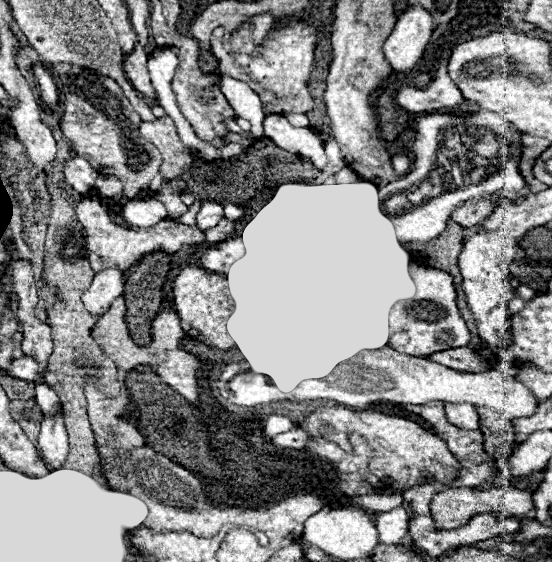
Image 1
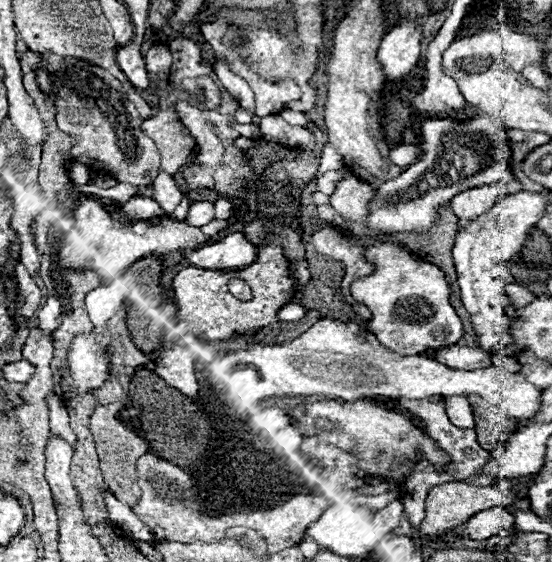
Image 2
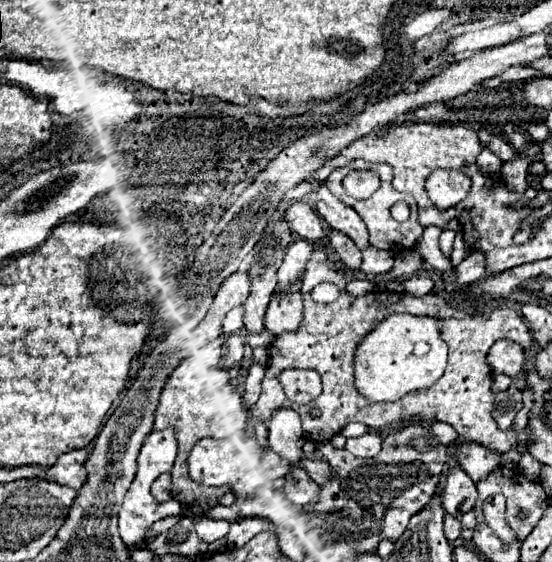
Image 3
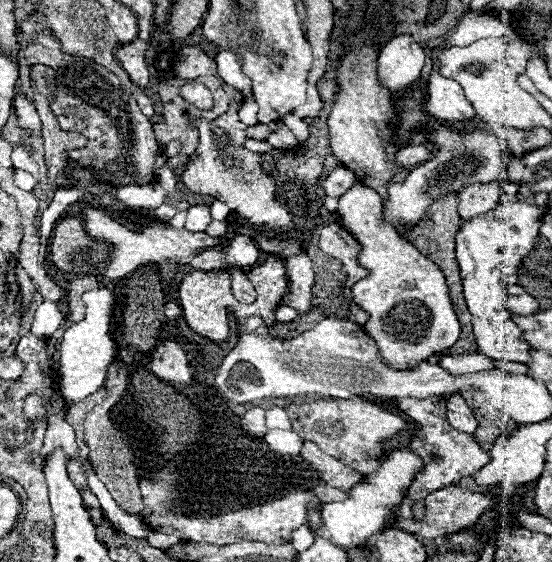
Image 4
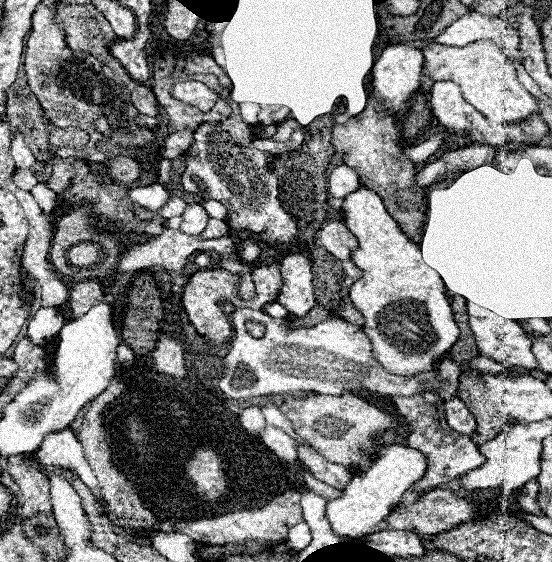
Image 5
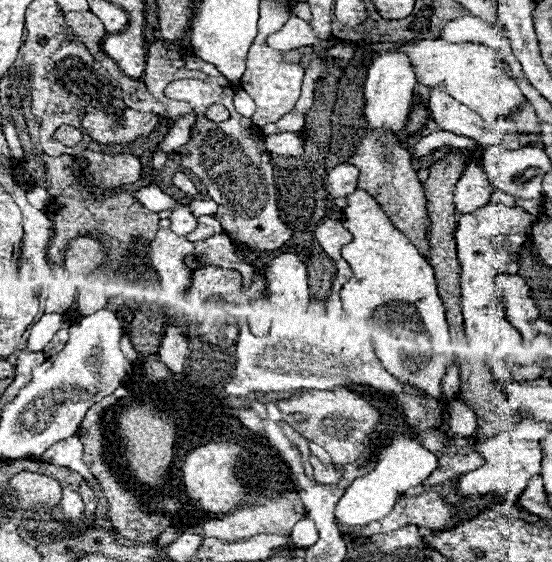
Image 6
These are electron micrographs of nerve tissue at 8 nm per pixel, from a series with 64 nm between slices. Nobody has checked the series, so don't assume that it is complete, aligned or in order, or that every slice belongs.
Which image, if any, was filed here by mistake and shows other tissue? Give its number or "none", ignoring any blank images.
3

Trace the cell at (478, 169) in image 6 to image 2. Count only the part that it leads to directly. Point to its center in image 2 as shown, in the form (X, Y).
(469, 203)

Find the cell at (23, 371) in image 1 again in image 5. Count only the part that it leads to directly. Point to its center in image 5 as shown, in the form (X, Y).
(6, 368)

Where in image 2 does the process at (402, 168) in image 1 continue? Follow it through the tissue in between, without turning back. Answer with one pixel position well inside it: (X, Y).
(409, 154)

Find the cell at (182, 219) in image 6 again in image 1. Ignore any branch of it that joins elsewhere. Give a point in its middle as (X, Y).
(210, 214)

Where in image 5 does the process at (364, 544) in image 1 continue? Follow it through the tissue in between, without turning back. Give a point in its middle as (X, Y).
(373, 493)

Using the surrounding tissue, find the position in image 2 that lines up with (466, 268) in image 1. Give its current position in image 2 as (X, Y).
(463, 265)

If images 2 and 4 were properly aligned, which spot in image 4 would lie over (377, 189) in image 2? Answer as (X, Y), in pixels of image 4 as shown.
(380, 192)

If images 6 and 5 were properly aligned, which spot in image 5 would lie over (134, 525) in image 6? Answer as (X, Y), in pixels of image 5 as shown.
(129, 524)

